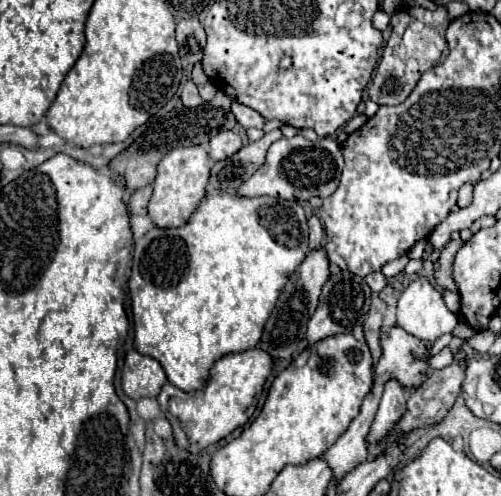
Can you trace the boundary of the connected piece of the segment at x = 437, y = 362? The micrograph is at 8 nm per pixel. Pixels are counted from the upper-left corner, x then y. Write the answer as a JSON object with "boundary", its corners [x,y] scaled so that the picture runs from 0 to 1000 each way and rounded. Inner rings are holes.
{"boundary":[[[886,700],[878,712],[870,712],[870,716],[858,724],[858,740],[862,740],[862,744],[882,744],[882,740],[898,736],[898,728],[902,728],[902,708],[898,708],[898,700]]]}

